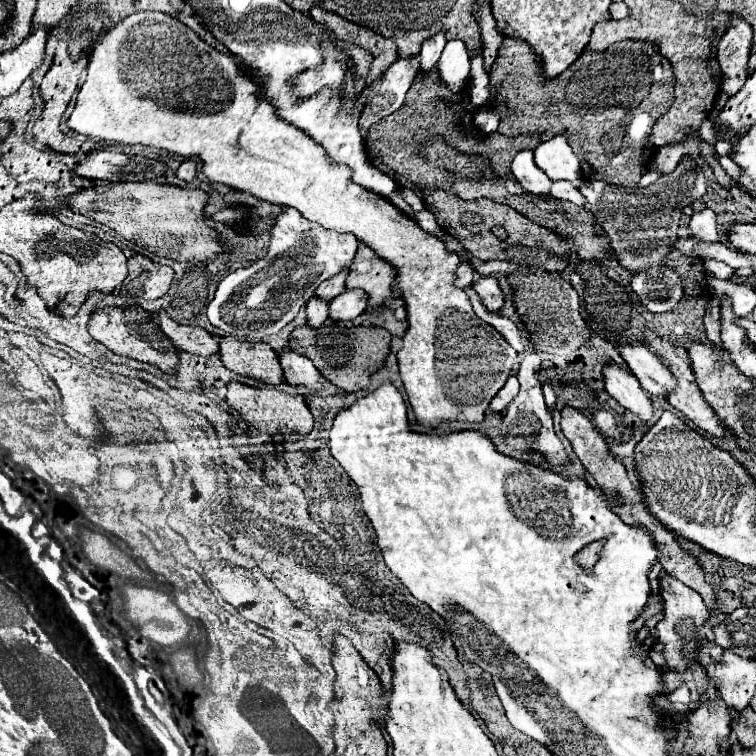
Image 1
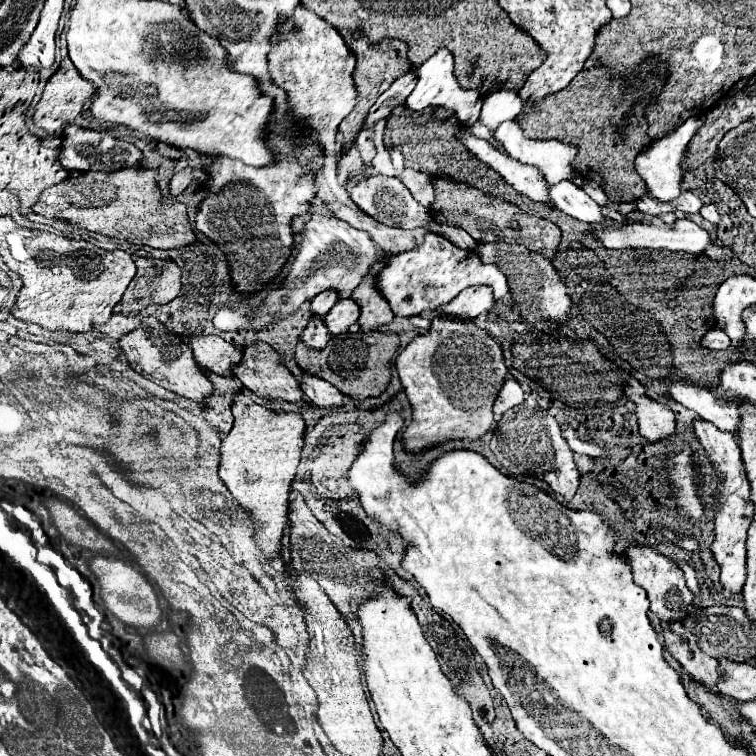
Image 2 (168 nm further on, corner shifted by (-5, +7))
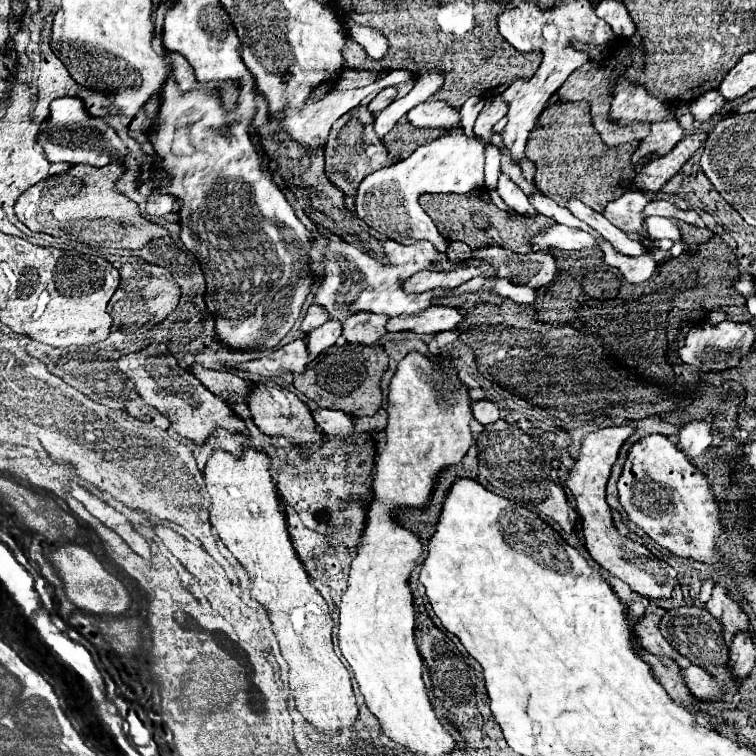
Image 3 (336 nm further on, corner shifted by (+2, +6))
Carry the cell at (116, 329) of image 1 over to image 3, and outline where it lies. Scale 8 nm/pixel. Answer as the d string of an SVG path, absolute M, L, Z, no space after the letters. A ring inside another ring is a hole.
M154 344L144 348L142 352L122 356L116 364L136 384L136 390L144 398L144 402L166 416L172 422L172 428L192 444L202 446L216 428L224 428L230 434L248 434L246 424L232 412L232 408L224 400L204 388L202 382L198 382L198 378L192 376L186 368L178 366L166 344Z

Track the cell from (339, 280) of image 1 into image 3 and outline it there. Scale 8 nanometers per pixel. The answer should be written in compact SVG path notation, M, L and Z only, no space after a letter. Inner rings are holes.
M312 304L312 306L308 308L308 312L306 312L306 316L304 316L302 324L300 324L300 330L302 330L304 334L308 334L310 330L314 330L314 328L322 326L326 320L328 320L328 312L324 312L324 308L320 308L320 306Z

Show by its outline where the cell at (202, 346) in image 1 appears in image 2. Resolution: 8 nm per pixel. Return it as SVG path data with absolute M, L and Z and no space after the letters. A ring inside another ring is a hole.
M189 335L187 343L193 349L195 361L203 369L209 369L217 375L231 377L233 365L241 359L241 349L237 349L219 335Z

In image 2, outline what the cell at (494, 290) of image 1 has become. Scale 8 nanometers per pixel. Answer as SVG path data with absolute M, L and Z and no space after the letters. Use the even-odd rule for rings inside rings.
M475 285L463 289L453 301L439 307L439 313L447 317L461 317L461 319L475 319L481 313L487 313L495 305L495 297L487 285Z

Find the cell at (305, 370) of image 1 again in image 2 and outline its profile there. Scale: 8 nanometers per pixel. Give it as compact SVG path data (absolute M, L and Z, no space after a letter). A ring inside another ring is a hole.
M301 373L297 377L303 395L319 407L333 407L333 405L343 405L345 395L339 393L339 389L335 389L335 385L331 385L329 381L323 381L321 377L315 377L311 373Z

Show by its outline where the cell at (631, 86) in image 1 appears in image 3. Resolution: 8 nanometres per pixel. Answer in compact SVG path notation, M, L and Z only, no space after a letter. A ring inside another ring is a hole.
M556 102L544 108L540 122L542 128L534 128L528 140L526 158L536 164L534 184L544 196L552 198L558 206L566 206L568 200L576 198L592 210L602 212L610 200L618 198L624 192L618 188L618 182L634 176L630 156L636 150L638 142L608 148L592 126L588 102Z

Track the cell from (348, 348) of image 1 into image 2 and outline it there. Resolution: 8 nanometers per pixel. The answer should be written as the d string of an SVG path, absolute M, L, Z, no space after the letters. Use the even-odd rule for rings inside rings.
M359 331L359 333L345 333L339 337L331 337L331 341L327 343L327 349L307 349L307 345L299 341L295 359L305 373L315 373L317 377L333 383L341 393L353 399L365 399L365 397L379 395L381 391L385 391L389 377L391 377L391 371L389 371L391 359L397 349L399 349L397 333Z

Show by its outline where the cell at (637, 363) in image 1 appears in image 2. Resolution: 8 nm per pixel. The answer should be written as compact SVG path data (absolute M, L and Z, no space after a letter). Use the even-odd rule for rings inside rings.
M681 379L669 381L669 395L687 409L693 409L701 419L707 419L719 429L735 435L739 425L739 411L733 405L727 405L723 399L719 399L717 393L713 393L711 389Z

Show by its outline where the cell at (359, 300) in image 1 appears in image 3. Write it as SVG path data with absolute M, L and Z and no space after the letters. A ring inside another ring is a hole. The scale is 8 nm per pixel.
M328 320L320 328L312 330L312 334L306 336L306 340L308 340L306 348L308 348L310 358L316 358L320 352L330 348L338 340L340 334L342 334L342 322L338 322L338 320Z

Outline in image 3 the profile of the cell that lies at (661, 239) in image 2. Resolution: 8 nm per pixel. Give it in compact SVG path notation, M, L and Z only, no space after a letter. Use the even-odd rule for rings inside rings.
M554 224L550 230L542 230L532 238L532 248L534 250L584 250L596 246L596 240L578 228Z

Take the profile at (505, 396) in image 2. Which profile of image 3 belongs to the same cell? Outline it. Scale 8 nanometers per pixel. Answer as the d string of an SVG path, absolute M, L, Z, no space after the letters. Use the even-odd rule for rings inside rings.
M478 400L472 404L472 412L474 412L474 418L482 424L482 426L488 426L492 422L496 422L500 418L500 408L498 404L490 402L490 400Z

